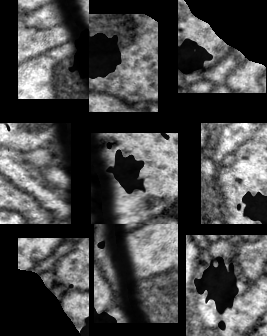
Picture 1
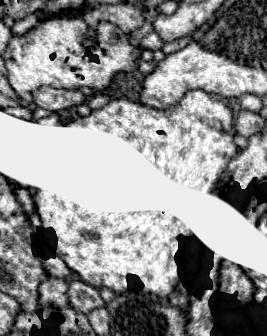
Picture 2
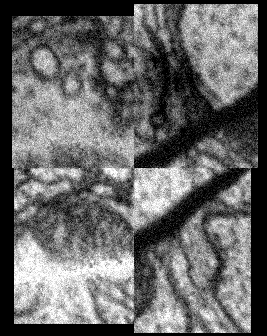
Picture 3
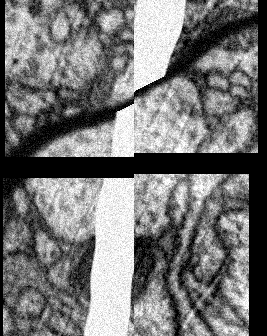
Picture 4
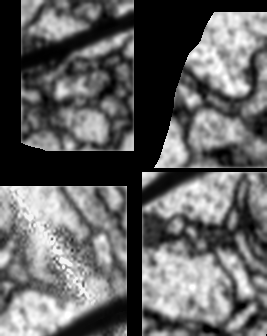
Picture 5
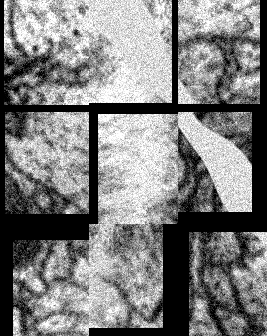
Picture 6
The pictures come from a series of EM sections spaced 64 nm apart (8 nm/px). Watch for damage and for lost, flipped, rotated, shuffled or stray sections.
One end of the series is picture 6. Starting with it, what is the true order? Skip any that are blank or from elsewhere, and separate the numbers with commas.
6, 5, 1, 2, 4, 3

